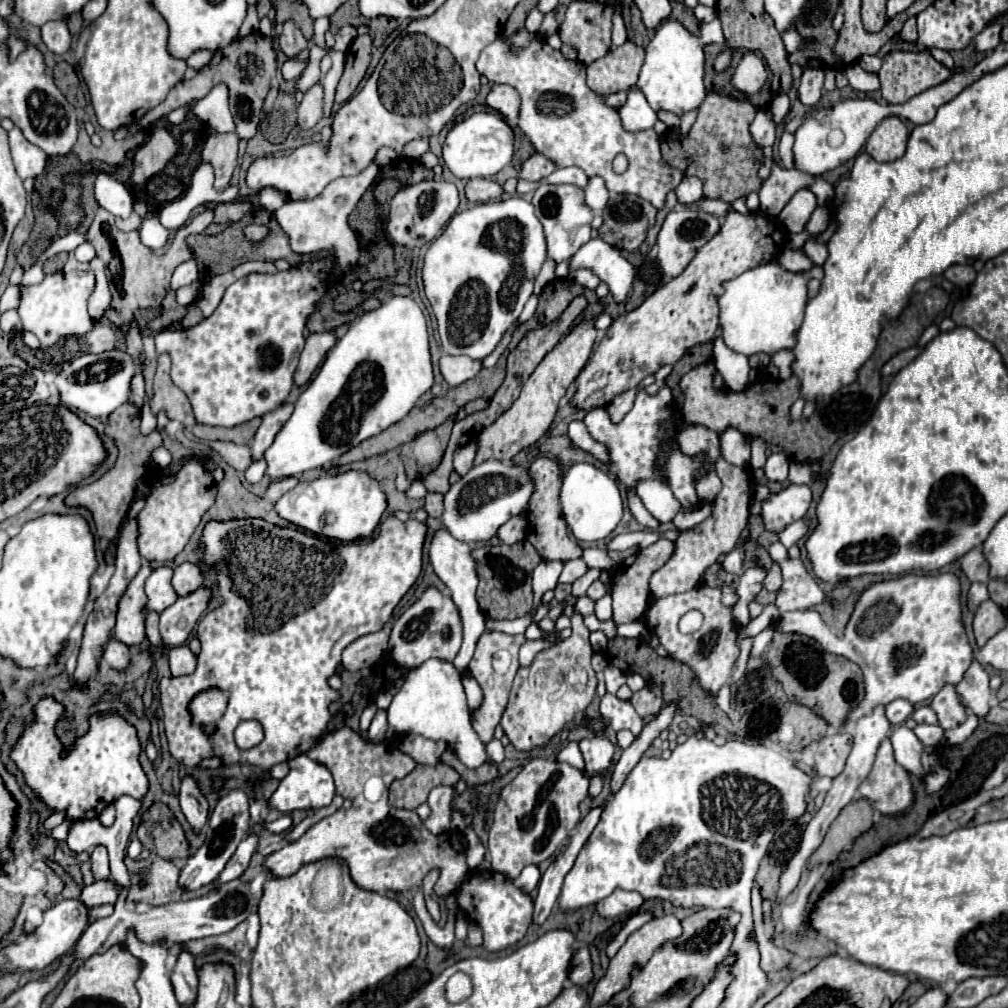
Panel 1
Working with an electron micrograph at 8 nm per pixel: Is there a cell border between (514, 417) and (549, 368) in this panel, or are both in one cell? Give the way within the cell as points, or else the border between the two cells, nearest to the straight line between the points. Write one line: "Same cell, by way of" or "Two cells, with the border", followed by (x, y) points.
Same cell, by way of (537, 397)

